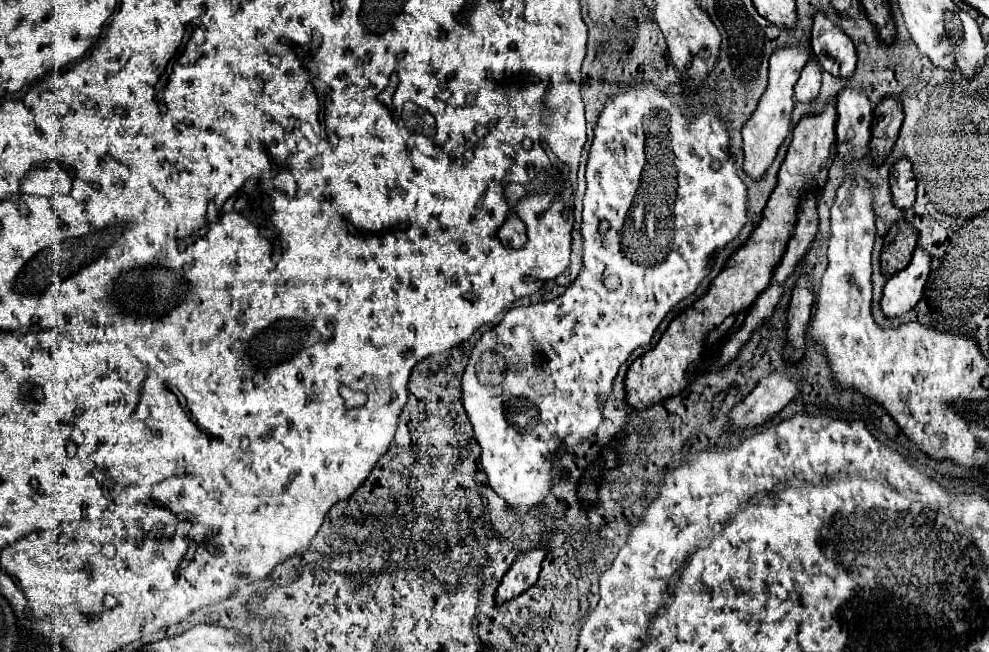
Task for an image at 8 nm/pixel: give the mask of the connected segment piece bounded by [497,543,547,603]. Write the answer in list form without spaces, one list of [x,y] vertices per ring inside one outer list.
[[[543,543],[535,545],[533,551],[519,553],[497,589],[497,603],[509,601],[521,595],[523,591],[527,591],[531,585],[535,585],[545,557],[547,557],[547,549],[543,547]]]

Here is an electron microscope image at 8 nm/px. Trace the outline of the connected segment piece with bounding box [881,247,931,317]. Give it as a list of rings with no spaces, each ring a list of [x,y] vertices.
[[[917,247],[911,263],[903,271],[897,271],[885,283],[881,297],[883,313],[887,317],[899,317],[911,311],[923,297],[929,273],[931,273],[931,255],[925,249]]]

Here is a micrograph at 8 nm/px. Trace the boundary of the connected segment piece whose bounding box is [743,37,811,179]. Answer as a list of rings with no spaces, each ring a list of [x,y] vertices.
[[[803,37],[803,39],[799,39],[799,41],[795,41],[787,47],[781,47],[771,55],[767,91],[765,91],[763,99],[759,101],[757,111],[751,115],[751,119],[743,127],[743,151],[745,151],[743,169],[753,179],[761,179],[761,175],[773,163],[773,159],[777,155],[777,149],[781,147],[783,139],[791,131],[789,115],[791,115],[791,109],[793,109],[793,85],[797,83],[803,65],[809,61],[809,55],[811,55],[809,37]]]

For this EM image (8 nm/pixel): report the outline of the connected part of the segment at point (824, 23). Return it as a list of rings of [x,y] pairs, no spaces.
[[[817,11],[813,15],[811,49],[821,67],[831,75],[853,75],[857,63],[855,45],[823,11]]]

